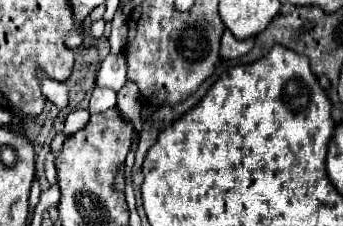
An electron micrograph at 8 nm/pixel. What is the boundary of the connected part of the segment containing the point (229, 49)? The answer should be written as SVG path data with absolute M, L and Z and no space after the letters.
M225 31L223 39L221 39L221 57L223 59L237 59L237 57L245 55L247 51L251 51L251 47L253 47L253 39L251 37L239 41L229 31Z

